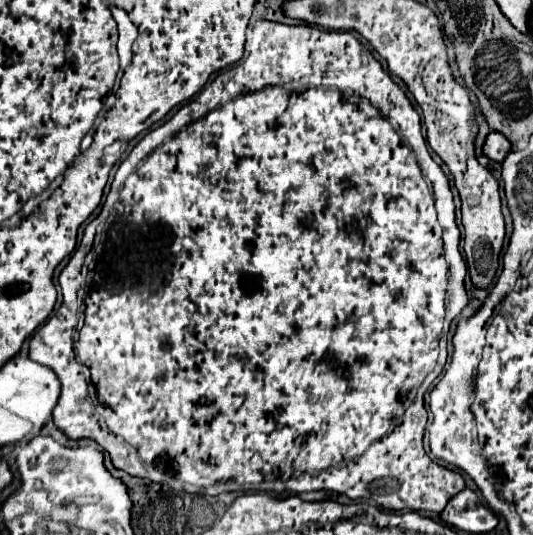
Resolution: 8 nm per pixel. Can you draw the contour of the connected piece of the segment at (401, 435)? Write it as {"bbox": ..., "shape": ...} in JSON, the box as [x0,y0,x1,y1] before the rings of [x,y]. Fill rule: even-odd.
{"bbox":[30,19,468,513],"shape":[[[260,19],[260,21],[258,21],[258,23],[256,23],[256,25],[254,25],[254,27],[252,27],[252,26],[249,26],[249,27],[248,27],[248,28],[247,28],[247,32],[246,32],[246,42],[247,42],[247,41],[250,41],[250,43],[248,43],[248,45],[247,45],[247,44],[246,44],[246,43],[245,43],[245,51],[244,51],[244,55],[243,55],[243,57],[242,57],[242,61],[240,61],[240,63],[238,63],[238,67],[236,67],[236,69],[234,69],[234,71],[236,71],[236,73],[238,73],[238,71],[240,71],[240,73],[248,73],[248,75],[246,75],[246,77],[248,77],[248,81],[246,81],[246,83],[248,83],[248,85],[246,85],[246,89],[248,89],[248,91],[242,91],[242,93],[240,93],[240,97],[232,97],[232,101],[224,101],[224,105],[220,105],[220,109],[208,109],[208,113],[202,113],[202,109],[200,109],[200,95],[196,95],[196,97],[194,97],[194,99],[192,99],[192,101],[188,101],[188,103],[186,103],[186,105],[184,105],[184,107],[182,107],[182,109],[180,109],[180,111],[178,111],[178,113],[176,113],[176,115],[174,115],[174,117],[170,117],[170,119],[168,119],[168,121],[166,121],[166,123],[164,123],[164,125],[160,125],[160,127],[156,127],[156,129],[154,129],[154,131],[150,131],[150,133],[148,133],[148,135],[146,135],[146,137],[144,137],[144,139],[142,139],[142,141],[140,141],[140,143],[138,143],[138,145],[136,145],[136,147],[134,147],[134,149],[132,149],[132,151],[130,151],[130,155],[128,155],[128,157],[126,157],[126,159],[124,159],[124,161],[122,161],[122,163],[120,163],[120,167],[118,167],[118,171],[116,171],[116,177],[114,177],[114,183],[112,183],[112,191],[110,191],[110,195],[108,195],[108,199],[106,199],[106,203],[104,203],[104,207],[102,207],[102,211],[100,211],[100,215],[98,215],[98,217],[96,217],[96,219],[94,219],[94,221],[92,221],[92,223],[90,223],[90,225],[88,225],[88,227],[86,227],[86,229],[85,229],[85,231],[84,231],[84,235],[83,235],[83,238],[82,238],[82,241],[81,241],[81,243],[80,243],[80,245],[79,245],[79,246],[78,246],[78,248],[77,248],[77,249],[76,249],[76,253],[74,253],[74,254],[73,254],[73,255],[72,255],[72,257],[71,257],[71,259],[70,259],[70,261],[68,261],[68,265],[66,265],[66,267],[64,267],[64,269],[62,269],[62,273],[60,273],[60,276],[59,276],[59,285],[60,285],[60,288],[61,288],[61,292],[62,292],[62,295],[63,295],[63,302],[62,302],[62,306],[61,306],[61,307],[60,307],[60,308],[59,308],[59,310],[58,310],[58,311],[57,311],[57,313],[56,313],[56,315],[52,315],[52,317],[50,317],[50,319],[48,319],[48,321],[46,321],[46,323],[44,323],[44,325],[42,325],[42,327],[40,327],[40,329],[38,329],[38,331],[36,331],[36,333],[34,333],[34,335],[32,335],[32,339],[30,339],[30,359],[32,359],[32,361],[36,361],[36,363],[42,363],[42,365],[46,365],[46,367],[50,367],[50,369],[54,369],[54,373],[56,373],[56,375],[58,375],[58,379],[60,379],[60,383],[62,383],[62,393],[60,393],[60,399],[58,399],[58,405],[56,405],[56,407],[54,407],[54,423],[56,423],[56,427],[60,427],[60,429],[62,429],[62,431],[64,431],[64,433],[66,433],[66,435],[68,435],[68,437],[70,437],[70,439],[82,439],[82,437],[92,437],[92,439],[94,439],[94,441],[96,441],[96,443],[98,443],[98,445],[100,445],[100,447],[102,447],[102,449],[104,449],[104,451],[108,451],[108,453],[110,453],[110,457],[112,457],[112,463],[114,463],[114,467],[118,467],[118,469],[122,469],[122,471],[126,471],[126,473],[130,473],[130,475],[134,475],[134,477],[142,477],[142,479],[150,479],[150,481],[156,481],[156,483],[164,483],[164,485],[176,485],[176,487],[172,487],[172,489],[178,489],[178,491],[188,491],[188,487],[190,487],[190,485],[192,485],[192,489],[196,489],[196,495],[204,495],[204,493],[206,493],[206,491],[214,491],[214,493],[224,493],[224,491],[258,491],[258,489],[272,489],[272,491],[274,491],[274,493],[284,493],[284,491],[290,491],[290,493],[302,493],[302,491],[336,491],[336,493],[342,493],[342,495],[346,495],[346,497],[350,497],[350,499],[372,499],[372,501],[374,501],[374,503],[376,503],[376,505],[378,505],[378,507],[382,507],[382,509],[384,509],[384,511],[404,511],[404,509],[410,509],[410,511],[426,511],[426,513],[440,513],[440,511],[442,511],[442,509],[444,509],[444,505],[446,505],[446,503],[448,503],[448,499],[450,499],[450,497],[454,497],[454,495],[456,495],[456,493],[458,493],[458,491],[460,491],[460,489],[464,489],[464,479],[462,479],[462,475],[460,475],[460,473],[456,473],[456,471],[450,471],[450,469],[446,469],[446,467],[440,467],[440,465],[438,465],[438,463],[436,463],[436,461],[432,461],[432,459],[430,459],[430,457],[428,457],[428,455],[426,455],[426,451],[424,451],[424,447],[423,447],[423,437],[424,437],[424,429],[426,429],[426,424],[427,424],[427,421],[428,421],[428,414],[427,414],[427,411],[426,411],[426,409],[425,409],[425,404],[424,404],[424,394],[425,394],[425,393],[426,393],[426,391],[427,391],[427,390],[428,390],[428,385],[430,385],[430,383],[432,383],[432,381],[434,381],[434,379],[435,379],[435,378],[436,378],[436,377],[435,377],[435,376],[434,376],[434,373],[432,373],[432,375],[430,375],[430,376],[428,376],[428,377],[427,377],[427,378],[426,378],[426,375],[428,375],[428,373],[430,373],[430,371],[432,371],[432,369],[434,369],[434,365],[436,365],[436,359],[438,359],[438,341],[439,341],[439,349],[440,349],[440,350],[447,350],[447,334],[448,334],[448,331],[449,331],[449,328],[450,328],[450,325],[451,325],[451,323],[452,323],[452,321],[453,321],[453,320],[454,320],[454,318],[455,318],[455,317],[456,317],[456,316],[457,316],[457,315],[459,315],[459,314],[460,314],[460,312],[461,312],[461,311],[462,311],[462,310],[463,310],[463,308],[464,308],[464,307],[465,307],[465,306],[466,306],[466,305],[467,305],[467,304],[468,304],[468,295],[467,295],[467,293],[466,293],[466,295],[462,295],[462,293],[454,293],[454,297],[452,297],[452,291],[448,291],[448,285],[446,285],[446,283],[448,283],[448,281],[450,281],[450,277],[452,277],[452,269],[464,269],[464,267],[466,267],[466,273],[467,273],[467,265],[464,265],[464,263],[466,263],[466,262],[465,262],[465,259],[464,259],[464,257],[463,257],[463,256],[462,256],[462,254],[461,254],[461,253],[460,253],[460,251],[458,251],[458,243],[460,243],[460,231],[458,231],[458,226],[457,226],[457,223],[456,223],[456,221],[454,221],[454,201],[452,201],[452,191],[450,191],[450,187],[448,187],[448,179],[446,179],[446,175],[444,175],[444,173],[442,173],[442,169],[440,169],[440,165],[436,165],[436,163],[434,163],[434,159],[432,159],[432,157],[430,157],[430,153],[428,153],[428,149],[426,149],[426,143],[424,143],[424,137],[422,137],[422,133],[420,133],[420,115],[418,115],[418,113],[416,113],[416,111],[414,111],[414,107],[412,107],[412,105],[410,105],[410,101],[408,101],[408,97],[406,97],[406,95],[404,95],[404,91],[402,91],[402,89],[400,89],[400,87],[398,87],[398,85],[396,85],[396,83],[394,83],[394,81],[392,81],[392,79],[390,79],[390,77],[388,77],[388,75],[386,75],[386,73],[384,73],[384,69],[382,69],[382,65],[380,65],[380,63],[378,63],[378,61],[376,61],[376,59],[374,59],[374,55],[372,55],[372,53],[370,53],[370,51],[368,51],[368,49],[366,49],[366,47],[364,47],[364,45],[362,45],[362,43],[360,43],[360,41],[358,41],[358,39],[356,39],[356,37],[354,37],[354,35],[352,35],[352,34],[351,34],[351,33],[350,33],[350,32],[349,32],[349,31],[335,31],[335,30],[332,30],[332,31],[326,31],[326,30],[320,30],[320,29],[319,29],[319,28],[317,28],[317,27],[315,27],[315,26],[312,26],[312,25],[310,25],[310,24],[303,24],[303,25],[284,25],[284,23],[276,23],[276,21],[266,21],[266,19]],[[288,69],[290,69],[290,71],[292,71],[292,69],[294,69],[294,71],[292,71],[292,73],[302,73],[302,75],[300,75],[300,77],[302,77],[302,79],[304,79],[304,89],[280,89],[280,85],[284,85],[284,83],[286,83],[286,81],[284,81],[284,79],[288,79],[288,77],[290,77],[290,79],[294,79],[294,77],[296,77],[296,75],[290,75],[290,71],[288,71]],[[174,235],[176,235],[176,253],[174,253],[174,251],[172,251],[172,249],[170,249],[170,245],[172,245],[172,239],[174,239]],[[446,291],[448,291],[448,301],[446,301],[446,303],[448,303],[448,309],[446,309],[446,311],[448,311],[448,314],[447,314],[447,315],[446,315],[446,317],[445,317],[445,320],[444,320],[444,299],[446,299]]]}

